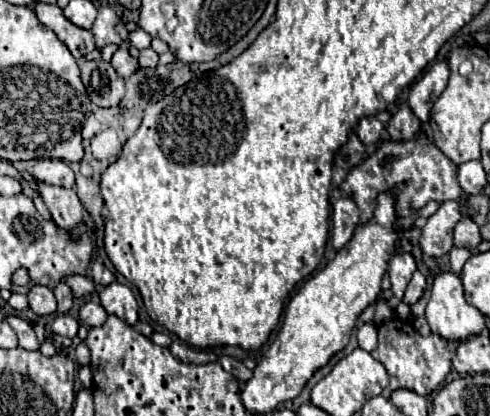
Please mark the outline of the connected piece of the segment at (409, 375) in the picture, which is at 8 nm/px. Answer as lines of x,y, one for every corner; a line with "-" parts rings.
393,318
393,320
385,320
379,326
379,344
371,352
371,356
385,366
389,374
387,388
391,392
397,388
407,388
417,394
431,394
449,374
453,350
455,346
449,340
443,340
437,334
421,336
419,332
415,332
415,328
409,322

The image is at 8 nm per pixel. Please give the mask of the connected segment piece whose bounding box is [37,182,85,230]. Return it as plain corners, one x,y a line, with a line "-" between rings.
37,182
39,194
47,206
47,210
51,212
53,220
65,228
71,230
73,226
77,226
79,222
83,222
83,204
77,198
73,188
63,188
63,186
49,186
45,182

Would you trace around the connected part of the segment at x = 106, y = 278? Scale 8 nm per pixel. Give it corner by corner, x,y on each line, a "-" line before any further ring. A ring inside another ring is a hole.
95,260
95,262
93,262
93,266
91,266
91,276
93,276
93,282
95,282
99,288
105,288
105,286
109,286
111,282
115,282
113,272
107,270
101,260

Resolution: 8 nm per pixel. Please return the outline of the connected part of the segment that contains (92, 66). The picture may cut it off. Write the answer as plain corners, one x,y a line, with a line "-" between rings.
91,60
81,62
81,80
87,88
87,94
95,106
111,108
119,106
121,98
125,96
125,82
115,72
115,68
109,62

